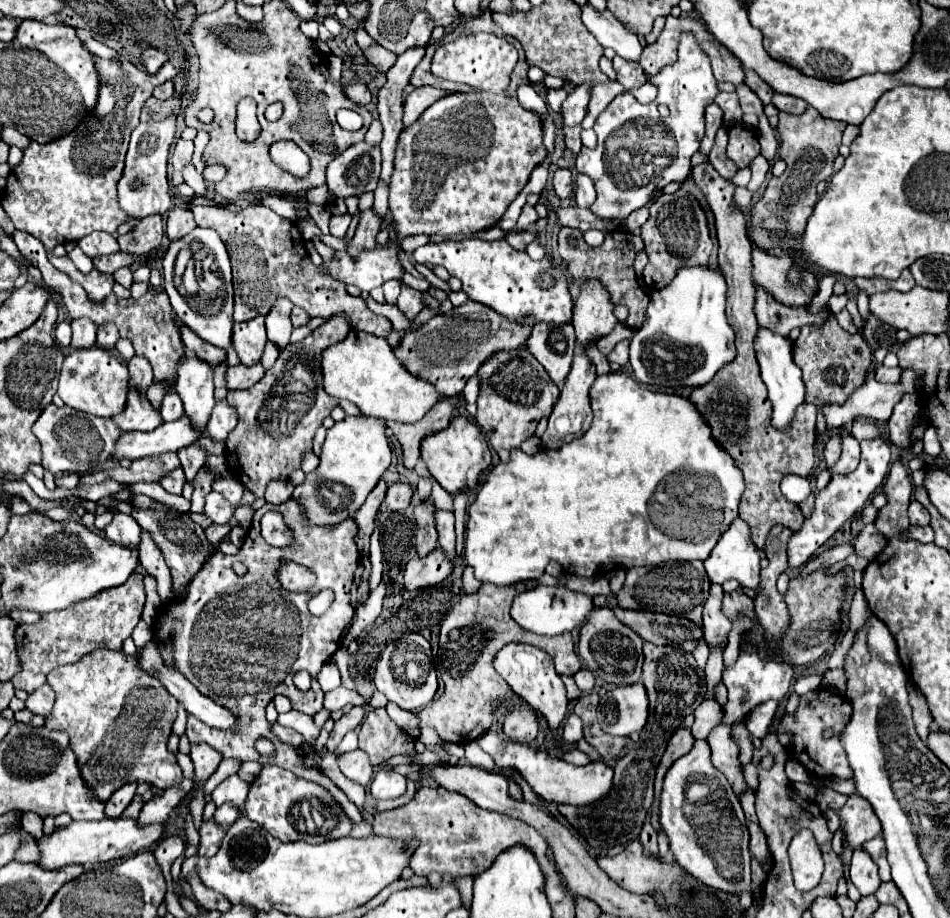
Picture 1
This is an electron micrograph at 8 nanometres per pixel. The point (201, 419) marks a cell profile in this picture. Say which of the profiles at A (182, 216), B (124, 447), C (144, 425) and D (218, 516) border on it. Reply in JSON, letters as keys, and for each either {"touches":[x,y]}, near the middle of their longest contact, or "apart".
{"A":"apart","B":{"touches":[192,425]},"C":"apart","D":"apart"}

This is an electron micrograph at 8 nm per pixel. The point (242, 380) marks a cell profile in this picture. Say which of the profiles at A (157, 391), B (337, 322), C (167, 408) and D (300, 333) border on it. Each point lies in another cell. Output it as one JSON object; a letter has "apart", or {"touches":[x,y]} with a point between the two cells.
{"A":"apart","B":{"touches":[248,387]},"C":"apart","D":"apart"}

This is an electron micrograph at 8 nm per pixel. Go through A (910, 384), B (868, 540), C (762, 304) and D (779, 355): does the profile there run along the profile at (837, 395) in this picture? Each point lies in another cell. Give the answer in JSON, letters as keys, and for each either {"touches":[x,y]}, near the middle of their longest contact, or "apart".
{"A":{"touches":[842,403]},"B":"apart","C":{"touches":[813,324]},"D":{"touches":[801,372]}}

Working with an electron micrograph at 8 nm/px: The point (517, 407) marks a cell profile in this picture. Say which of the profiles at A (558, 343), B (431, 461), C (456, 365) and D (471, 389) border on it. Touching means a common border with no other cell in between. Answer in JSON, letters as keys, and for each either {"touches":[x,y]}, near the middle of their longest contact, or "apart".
{"A":{"touches":[541,365]},"B":{"touches":[483,434]},"C":{"touches":[494,353]},"D":{"touches":[479,387]}}

